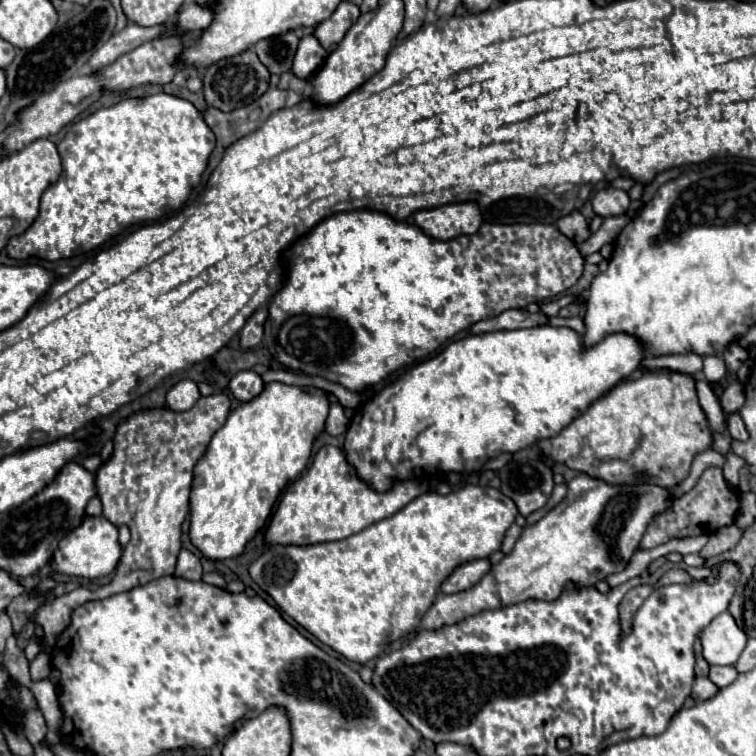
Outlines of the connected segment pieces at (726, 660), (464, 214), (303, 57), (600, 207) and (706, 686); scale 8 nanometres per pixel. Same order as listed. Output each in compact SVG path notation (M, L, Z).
M722 612L704 628L700 634L702 640L702 654L708 664L736 664L742 650L746 648L748 636L746 632L734 622L730 612Z
M454 202L434 210L420 210L412 220L436 240L452 240L462 234L474 234L482 224L482 214L476 202Z
M308 34L300 40L298 44L298 52L294 56L294 64L292 64L292 72L298 78L306 78L312 76L314 72L318 72L326 60L328 52L320 46L320 42L316 40L314 34Z
M604 188L604 190L598 190L594 196L592 196L592 208L594 212L600 216L600 218L608 218L608 216L618 216L618 214L624 214L630 206L630 198L624 190L618 190L618 188Z
M704 676L704 678L696 678L694 688L692 688L692 698L696 698L696 700L708 700L716 692L718 692L718 686L708 676Z

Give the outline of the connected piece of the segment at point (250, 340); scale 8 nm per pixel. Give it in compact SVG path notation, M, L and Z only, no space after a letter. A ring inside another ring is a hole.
M268 306L258 308L250 316L250 320L244 324L244 328L240 332L240 344L242 344L242 348L254 348L262 340L266 318L268 318Z

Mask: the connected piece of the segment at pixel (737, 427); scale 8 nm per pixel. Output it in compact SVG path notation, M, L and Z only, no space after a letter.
M732 414L732 416L728 418L728 432L730 432L732 440L740 440L740 442L748 440L748 432L746 432L746 428L744 428L744 422L742 422L740 414Z

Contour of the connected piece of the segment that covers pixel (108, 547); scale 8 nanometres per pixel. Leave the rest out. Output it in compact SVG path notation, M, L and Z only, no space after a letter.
M86 516L86 520L72 530L64 540L60 540L58 550L52 556L52 568L58 574L82 576L82 578L100 578L114 572L122 556L122 546L118 542L118 528L104 516Z

